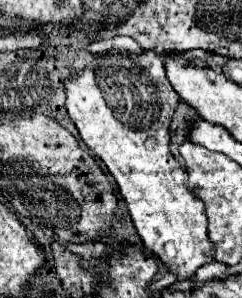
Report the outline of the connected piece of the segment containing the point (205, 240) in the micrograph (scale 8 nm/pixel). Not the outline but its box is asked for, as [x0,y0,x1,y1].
[66,50,216,282]

